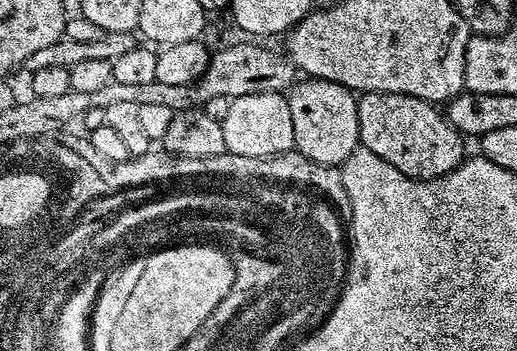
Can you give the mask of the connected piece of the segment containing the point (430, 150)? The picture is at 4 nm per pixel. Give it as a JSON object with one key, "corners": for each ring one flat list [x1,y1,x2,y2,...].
{"corners":[[359,94,357,98,357,120,359,121,359,140,362,149,381,156,397,172,410,178,440,178,453,168,457,168,465,157,463,151,464,135,448,120,446,113,438,105,404,94]]}

